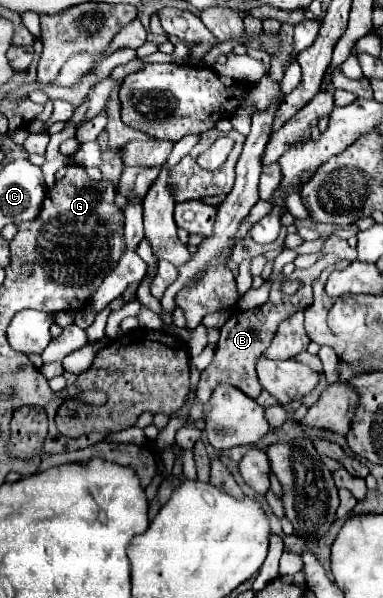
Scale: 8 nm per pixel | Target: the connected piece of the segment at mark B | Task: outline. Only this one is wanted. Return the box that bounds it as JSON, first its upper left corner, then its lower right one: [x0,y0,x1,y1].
[196,235,356,403]

